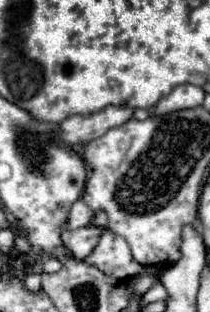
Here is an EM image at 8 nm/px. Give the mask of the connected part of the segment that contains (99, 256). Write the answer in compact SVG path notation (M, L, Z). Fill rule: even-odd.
M109 229L103 231L99 245L93 249L93 253L85 261L89 261L91 265L97 265L103 273L117 279L129 279L139 273L147 273L153 277L159 275L159 267L149 267L149 265L145 267L137 263L129 251L127 241Z

